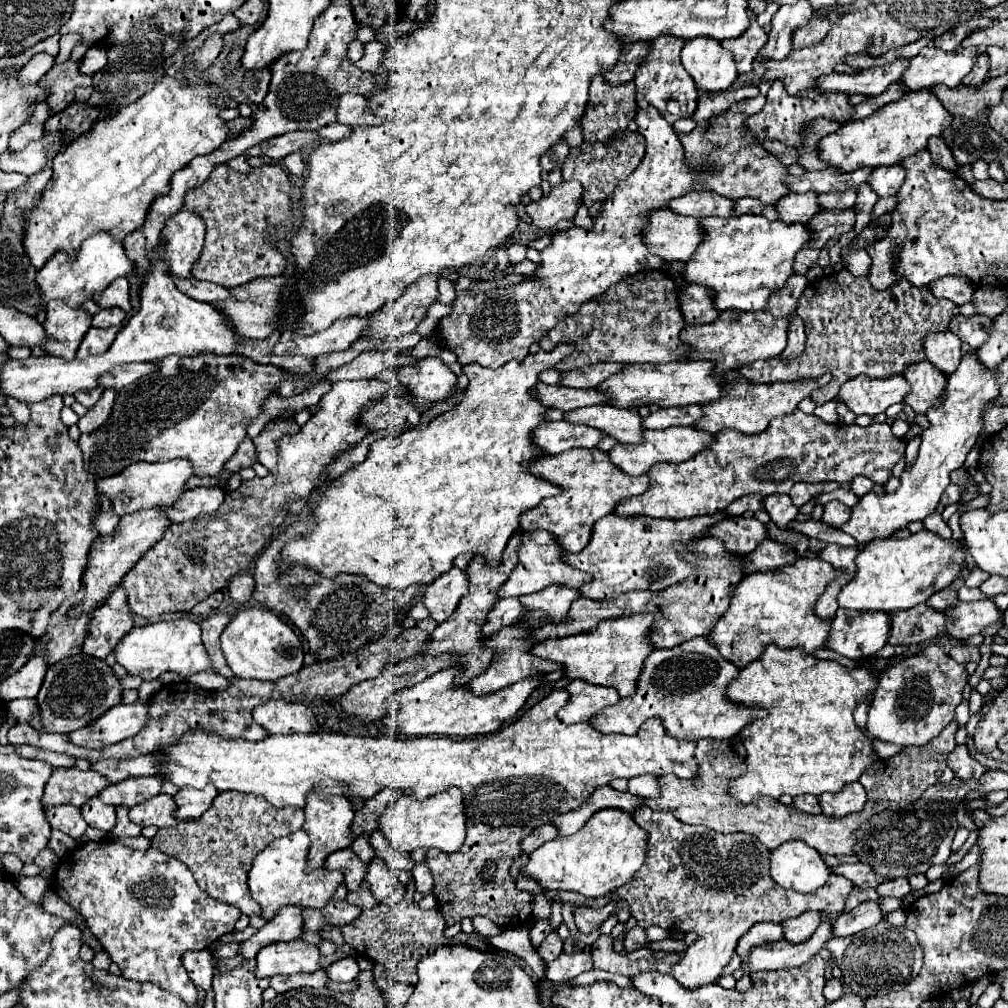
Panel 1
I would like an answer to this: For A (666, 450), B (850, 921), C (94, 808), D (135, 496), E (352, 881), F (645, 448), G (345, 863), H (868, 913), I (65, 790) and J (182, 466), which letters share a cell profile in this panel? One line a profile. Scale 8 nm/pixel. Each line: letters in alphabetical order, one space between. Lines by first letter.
A F
B H
C
D J
E G
I

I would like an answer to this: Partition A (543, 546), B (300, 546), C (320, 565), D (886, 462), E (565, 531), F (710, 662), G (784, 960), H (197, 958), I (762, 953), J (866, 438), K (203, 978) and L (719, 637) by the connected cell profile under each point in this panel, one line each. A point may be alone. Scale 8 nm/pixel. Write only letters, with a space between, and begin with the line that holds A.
A
B C
D J
E
F
G I
H K
L

